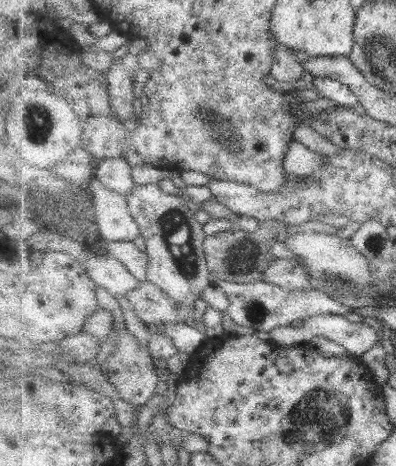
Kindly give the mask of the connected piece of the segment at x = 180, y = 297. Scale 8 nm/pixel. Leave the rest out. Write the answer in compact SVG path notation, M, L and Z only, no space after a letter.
M157 183L136 184L127 197L127 206L146 244L148 281L161 288L175 304L177 314L187 319L195 311L195 303L201 299L201 293L213 285L209 280L210 270L204 251L208 237L204 225L195 219L195 211L185 204L181 196L162 191Z

